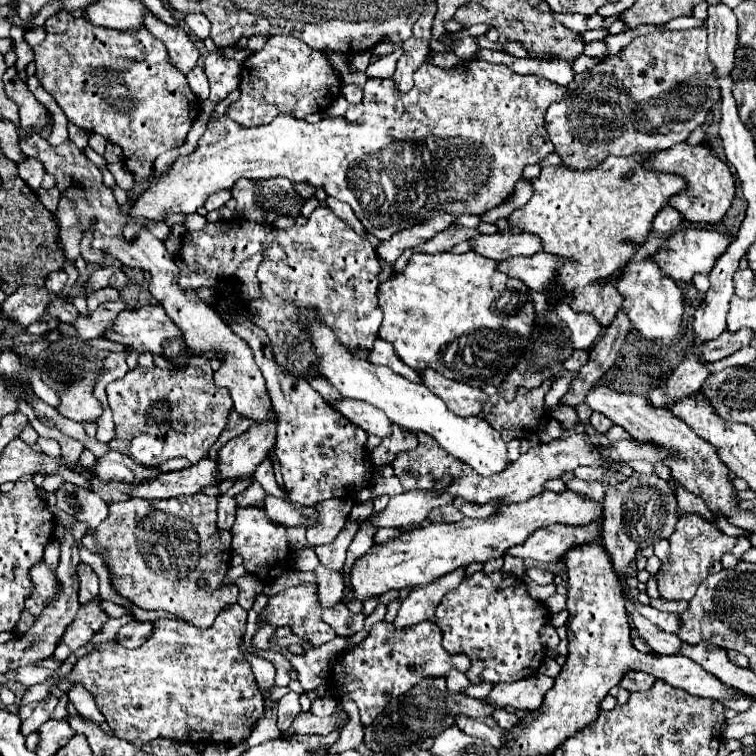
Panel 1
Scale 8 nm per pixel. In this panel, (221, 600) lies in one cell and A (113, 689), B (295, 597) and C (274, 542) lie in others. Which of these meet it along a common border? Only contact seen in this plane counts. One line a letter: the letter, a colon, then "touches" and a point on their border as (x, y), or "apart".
A: touches (212, 623)
B: apart
C: touches (230, 542)

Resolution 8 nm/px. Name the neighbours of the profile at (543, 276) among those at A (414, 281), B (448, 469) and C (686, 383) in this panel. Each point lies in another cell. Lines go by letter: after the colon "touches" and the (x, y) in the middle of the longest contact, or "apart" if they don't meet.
A: touches (502, 272)
B: apart
C: apart

